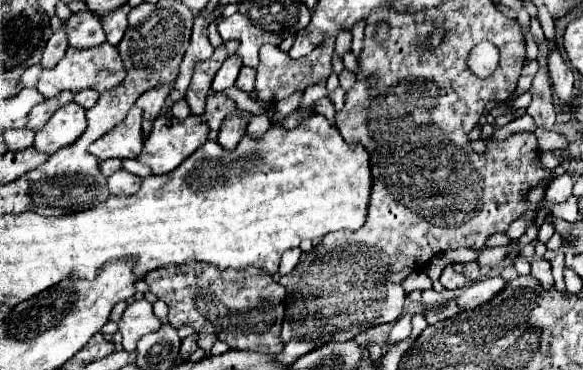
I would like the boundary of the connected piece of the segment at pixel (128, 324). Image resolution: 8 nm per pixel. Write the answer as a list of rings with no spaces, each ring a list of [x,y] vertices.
[[[133,300],[119,320],[119,330],[123,334],[123,348],[133,352],[139,338],[161,328],[161,320],[153,314],[153,306],[147,300]]]

